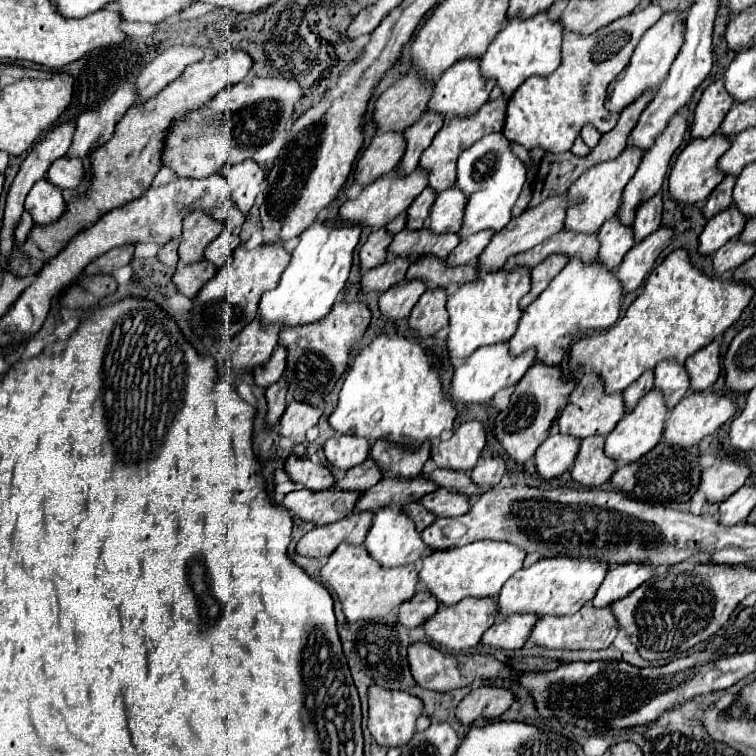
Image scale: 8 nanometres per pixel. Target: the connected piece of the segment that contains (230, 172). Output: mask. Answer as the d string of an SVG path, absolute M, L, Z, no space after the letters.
M246 160L240 164L224 166L222 174L228 180L234 206L242 210L242 214L248 214L260 192L260 184L264 182L262 168L254 160Z

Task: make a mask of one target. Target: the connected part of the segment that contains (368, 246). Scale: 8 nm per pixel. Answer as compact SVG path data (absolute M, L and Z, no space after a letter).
M402 212L400 216L396 216L390 224L386 224L380 230L374 230L366 244L360 248L360 266L362 270L370 270L374 266L380 266L386 262L388 256L388 246L390 240L406 226L406 212Z

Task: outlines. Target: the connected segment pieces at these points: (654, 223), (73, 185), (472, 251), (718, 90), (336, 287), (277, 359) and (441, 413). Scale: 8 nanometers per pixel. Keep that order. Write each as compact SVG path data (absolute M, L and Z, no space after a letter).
M656 194L650 200L642 202L636 210L636 220L634 220L636 242L640 242L648 234L652 234L660 226L660 218L662 218L662 196Z
M58 158L52 162L52 166L48 168L48 174L46 174L46 178L62 190L64 188L76 190L82 176L84 176L84 170L82 170L80 158Z
M476 232L474 236L466 236L466 240L462 240L452 250L452 254L446 258L446 264L448 266L462 266L462 264L472 262L474 258L478 260L478 256L488 246L492 236L494 236L494 232Z
M716 80L714 84L710 84L704 90L704 94L694 110L692 138L712 136L720 128L724 116L732 108L732 104L734 102L730 100L730 94L724 88L724 80Z
M316 220L306 228L298 238L298 246L292 252L292 260L284 270L278 286L266 292L260 300L260 316L264 324L284 322L284 326L310 324L324 318L332 304L336 302L338 292L344 288L350 268L352 254L360 240L360 226L352 224L330 224L326 220Z
M278 346L274 350L274 354L270 356L270 360L266 364L260 364L258 368L254 368L252 374L254 374L254 380L256 380L258 386L268 388L270 384L280 380L284 368L286 368L286 348Z
M378 332L376 338L370 344L362 346L360 352L354 356L354 362L340 390L338 408L330 416L330 424L338 434L364 436L372 442L394 436L400 436L404 442L424 442L440 438L446 428L452 430L454 418L456 418L456 406L450 404L450 400L446 398L440 382L440 372L432 364L426 348L420 342L408 340L400 334Z

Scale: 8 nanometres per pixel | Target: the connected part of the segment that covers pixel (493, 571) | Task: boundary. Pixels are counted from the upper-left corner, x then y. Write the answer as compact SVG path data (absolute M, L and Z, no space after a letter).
M478 540L460 548L448 550L434 550L426 556L420 564L420 582L434 594L434 598L446 606L458 604L460 600L474 596L474 598L488 598L498 596L504 582L522 568L526 552L522 548L514 548L514 544L494 542L494 540Z

